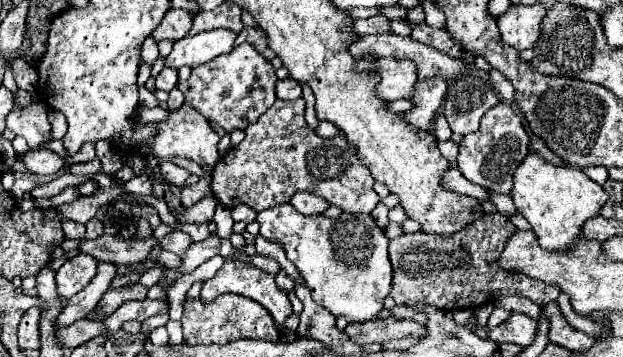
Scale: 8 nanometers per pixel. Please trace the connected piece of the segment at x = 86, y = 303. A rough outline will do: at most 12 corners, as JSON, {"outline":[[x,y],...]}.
{"outline":[[113,263],[81,293],[71,297],[57,315],[55,327],[69,327],[99,303],[115,277]]}

